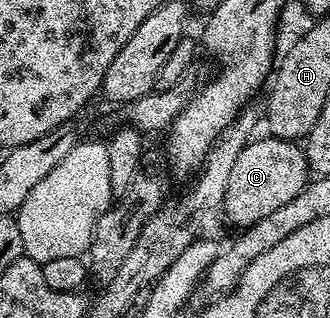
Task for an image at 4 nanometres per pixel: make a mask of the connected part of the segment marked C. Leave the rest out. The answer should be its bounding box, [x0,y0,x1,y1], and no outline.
[222,137,310,228]

